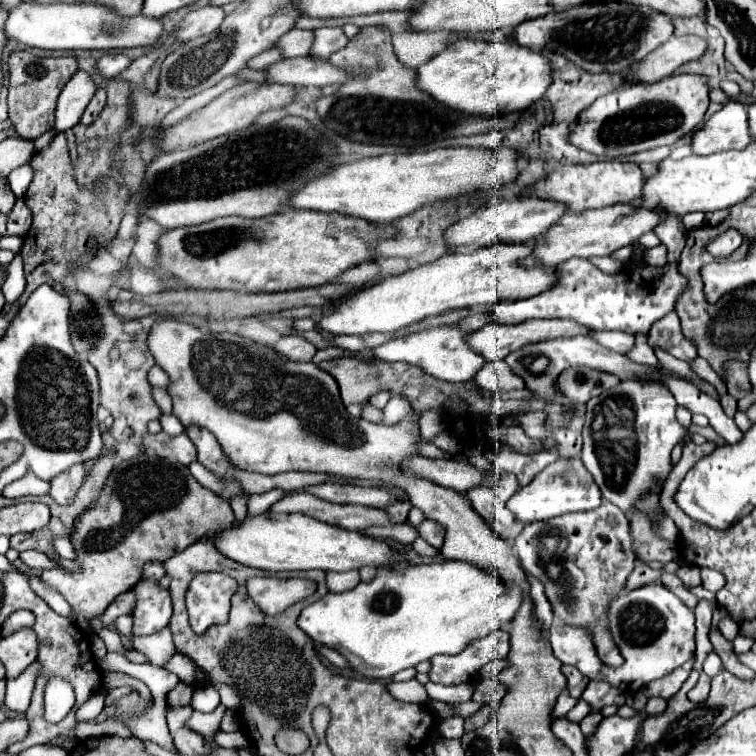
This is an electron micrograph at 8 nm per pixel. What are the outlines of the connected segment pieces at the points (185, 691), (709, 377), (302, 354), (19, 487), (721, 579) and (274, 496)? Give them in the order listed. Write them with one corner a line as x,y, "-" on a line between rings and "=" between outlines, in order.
180,682
180,690
172,690
172,692
168,694
168,704
188,706
188,704
190,704
190,698
192,698
192,692
194,692
194,688
192,688
190,684
=
698,356
698,360
694,358
692,362
688,362
688,366
690,366
690,370
694,372
694,374
698,374
704,382
708,382
708,384
712,384
716,390
718,390
718,394
722,396
724,392
726,392
726,386
718,380
718,374
716,372
712,372
712,368
=
290,334
290,336
282,336
282,338
274,344
274,350
282,352
282,356
286,356
286,358
290,358
290,360
310,362
318,348
316,348
312,342
308,342
304,336
=
26,474
24,478
8,484
4,488
4,496
6,498
20,498
20,496
28,496
28,494
42,496
42,494
48,494
48,490
50,490
50,482
40,480
34,474
=
699,567
702,579
702,586
716,593
718,590
725,585
726,580
722,573
718,571
711,570
708,567
=
274,488
274,490
264,492
264,494
252,494
250,500
248,500
248,516
250,516
250,514
254,516
254,514
264,514
264,512
268,512
268,508
270,508
274,502
278,502
284,494
286,494
286,490
282,490
282,488

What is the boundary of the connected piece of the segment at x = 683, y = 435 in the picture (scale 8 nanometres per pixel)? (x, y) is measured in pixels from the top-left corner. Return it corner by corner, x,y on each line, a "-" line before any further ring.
628,376
614,388
588,400
582,430
582,462
594,476
604,500
616,504
624,512
634,510
634,502
652,490
654,478
668,476
672,470
672,448
682,440
688,441
691,434
698,433
717,446
727,444
710,425
699,427
692,424
690,428
684,428
676,420
676,408
678,404
672,392
660,380
640,376

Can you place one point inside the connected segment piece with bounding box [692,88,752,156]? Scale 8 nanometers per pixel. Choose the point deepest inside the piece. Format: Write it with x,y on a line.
728,129

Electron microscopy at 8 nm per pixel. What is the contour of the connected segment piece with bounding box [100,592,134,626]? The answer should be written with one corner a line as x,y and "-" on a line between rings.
126,592
114,598
114,602
100,614
100,624
102,626
112,626
112,622
122,616
122,614
132,614
134,610
134,594

